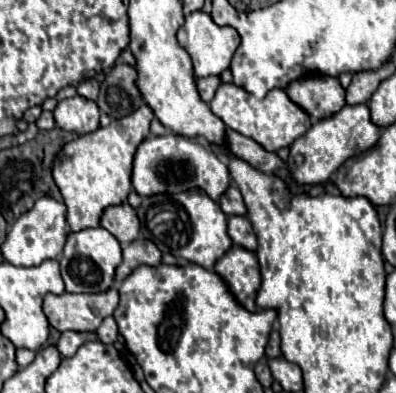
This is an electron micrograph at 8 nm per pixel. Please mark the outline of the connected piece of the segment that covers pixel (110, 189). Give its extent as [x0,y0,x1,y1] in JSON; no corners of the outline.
[53,104,153,246]

